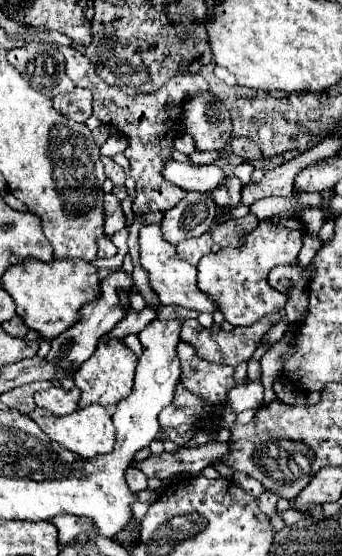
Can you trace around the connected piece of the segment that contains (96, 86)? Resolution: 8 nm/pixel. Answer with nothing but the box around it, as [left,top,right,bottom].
[58,46,210,216]

